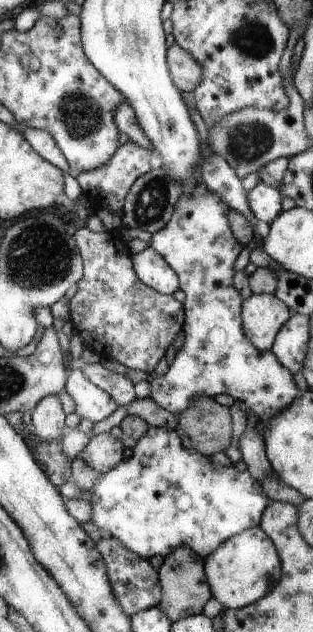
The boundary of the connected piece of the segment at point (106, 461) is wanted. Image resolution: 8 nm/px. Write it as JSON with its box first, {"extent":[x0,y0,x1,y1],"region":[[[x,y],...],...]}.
{"extent":[80,432,124,474],"region":[[[111,432],[97,436],[90,434],[90,440],[80,453],[80,457],[85,460],[91,470],[95,470],[99,474],[106,474],[124,462],[123,444]]]}

